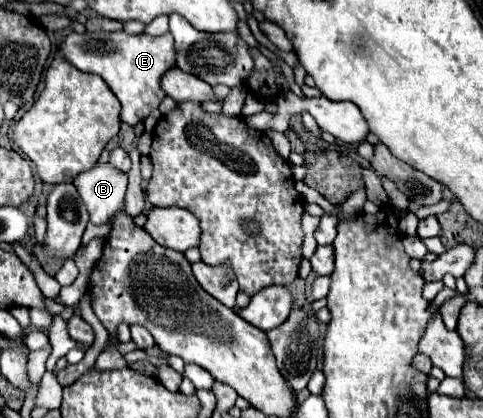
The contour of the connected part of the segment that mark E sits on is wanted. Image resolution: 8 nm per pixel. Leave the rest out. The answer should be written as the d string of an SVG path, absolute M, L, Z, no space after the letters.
M72 32L60 46L60 54L72 66L82 72L98 74L108 84L108 88L116 94L122 104L120 120L136 126L142 122L164 98L160 88L162 74L174 66L174 42L172 34L166 32L164 36L148 36L136 34L130 36L126 32Z

